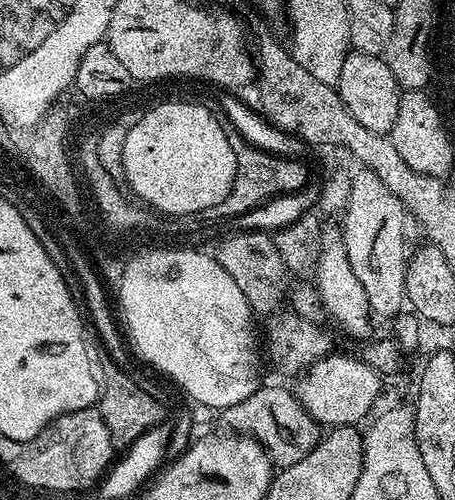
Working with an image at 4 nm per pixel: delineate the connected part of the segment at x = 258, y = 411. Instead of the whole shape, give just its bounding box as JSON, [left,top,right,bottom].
[221,385,321,467]

